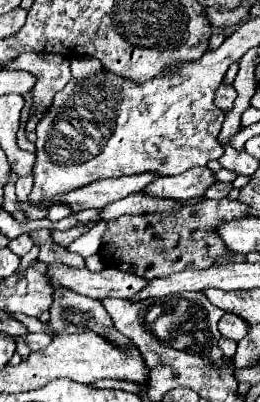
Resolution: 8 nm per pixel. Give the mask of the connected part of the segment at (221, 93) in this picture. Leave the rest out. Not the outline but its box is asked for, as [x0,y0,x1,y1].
[215,82,237,112]

